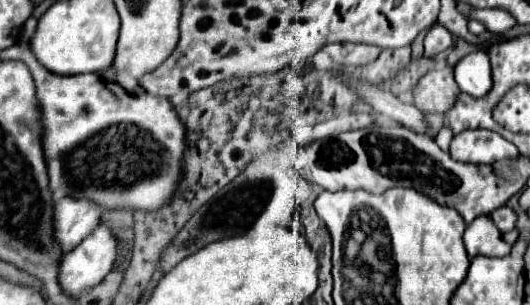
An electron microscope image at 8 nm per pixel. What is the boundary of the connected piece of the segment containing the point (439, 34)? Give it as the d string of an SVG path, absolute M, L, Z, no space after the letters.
M434 23L430 27L430 31L426 33L426 39L424 39L424 45L426 45L426 51L424 51L424 57L432 57L440 51L446 51L450 45L452 45L452 33L440 25L440 23Z

